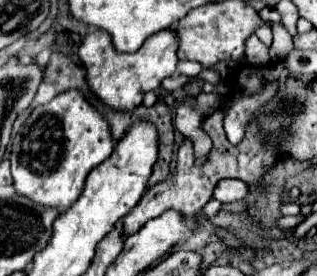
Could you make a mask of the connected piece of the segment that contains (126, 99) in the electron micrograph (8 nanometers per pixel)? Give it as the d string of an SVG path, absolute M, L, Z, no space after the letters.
M172 29L160 31L144 41L136 53L118 53L110 41L110 35L104 31L94 31L86 35L78 49L78 57L86 71L86 83L90 91L108 107L116 111L132 111L144 99L144 93L160 87L164 77L170 77L176 71L176 37Z

